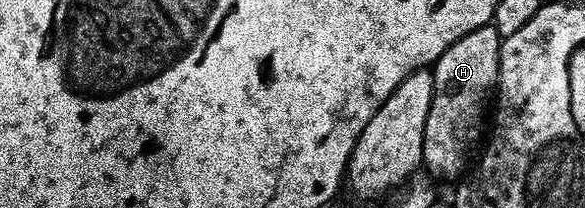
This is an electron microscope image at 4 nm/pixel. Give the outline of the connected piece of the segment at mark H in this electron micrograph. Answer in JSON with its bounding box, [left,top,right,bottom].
[421,23,503,181]

